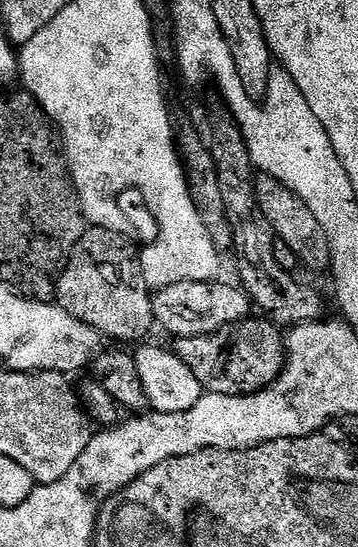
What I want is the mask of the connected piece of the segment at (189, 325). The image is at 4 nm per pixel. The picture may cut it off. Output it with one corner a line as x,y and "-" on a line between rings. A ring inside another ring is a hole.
174,282
174,286
159,289
152,298
152,319
160,324
172,335
172,338
181,336
197,336
210,334
227,324
239,320
249,319
254,305
243,288
221,282

